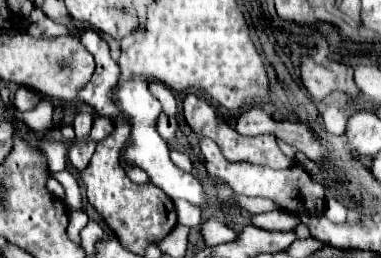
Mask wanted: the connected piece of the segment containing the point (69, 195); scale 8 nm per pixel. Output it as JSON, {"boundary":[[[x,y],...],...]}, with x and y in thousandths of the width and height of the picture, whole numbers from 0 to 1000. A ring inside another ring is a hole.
{"boundary":[[[176,655],[150,671],[129,663],[129,682],[144,690],[165,717],[173,783],[186,810],[192,818],[213,814],[218,802],[218,775],[199,686]]]}

